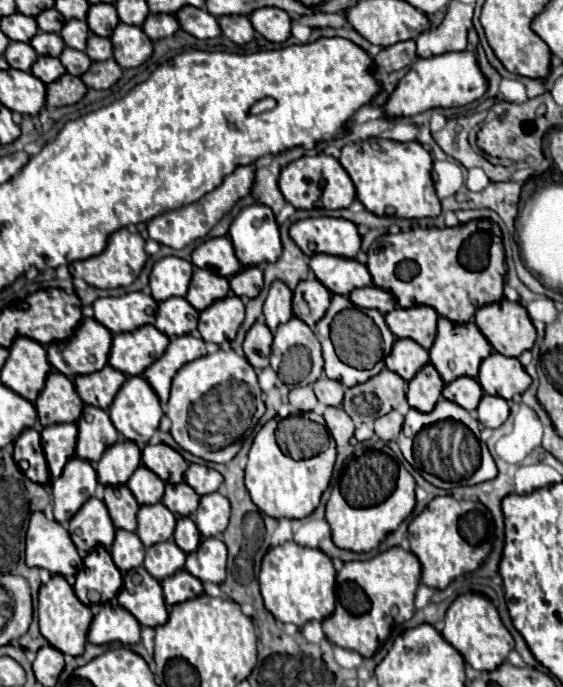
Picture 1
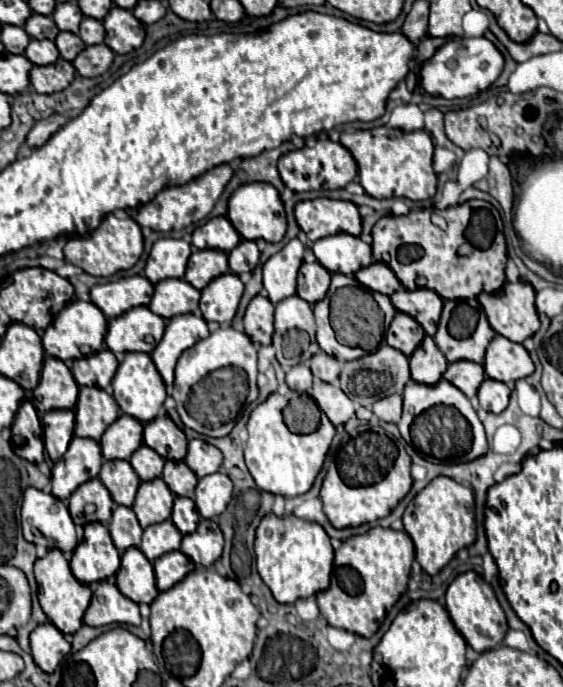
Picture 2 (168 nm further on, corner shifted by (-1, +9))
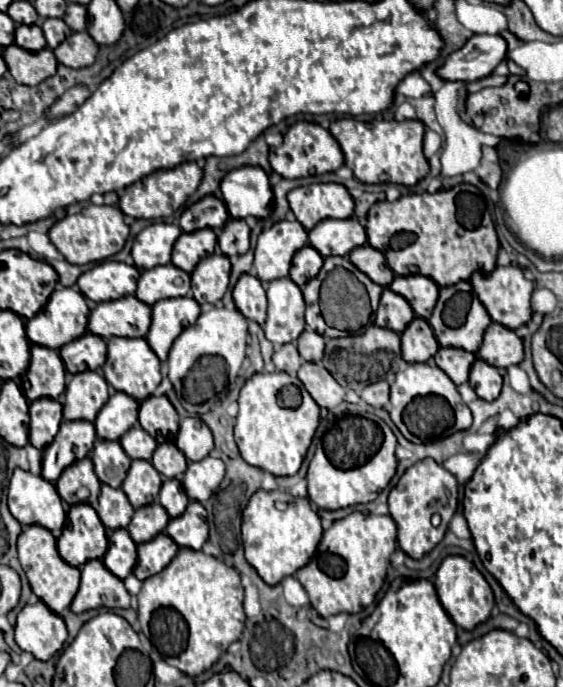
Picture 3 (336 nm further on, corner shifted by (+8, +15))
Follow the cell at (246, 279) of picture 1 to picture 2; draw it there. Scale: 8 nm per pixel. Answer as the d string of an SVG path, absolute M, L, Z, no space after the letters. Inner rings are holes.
M242 239L238 243L238 247L234 247L234 251L228 253L228 263L230 263L230 271L234 273L250 273L254 271L256 263L258 263L258 247L256 247L256 241L248 241L248 239Z

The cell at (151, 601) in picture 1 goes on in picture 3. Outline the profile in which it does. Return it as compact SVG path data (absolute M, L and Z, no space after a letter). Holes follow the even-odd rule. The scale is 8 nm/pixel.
M117 529L109 535L109 549L103 557L105 567L119 579L125 579L133 573L137 565L137 545L129 537L127 529Z

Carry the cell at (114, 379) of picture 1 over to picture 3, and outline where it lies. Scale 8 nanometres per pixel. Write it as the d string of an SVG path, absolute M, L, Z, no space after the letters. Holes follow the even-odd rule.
M85 333L83 337L63 345L59 349L59 357L69 373L79 373L85 369L95 371L107 359L107 345L101 337L93 333Z

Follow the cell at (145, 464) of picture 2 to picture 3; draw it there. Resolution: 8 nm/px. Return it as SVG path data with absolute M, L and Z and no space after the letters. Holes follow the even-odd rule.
M133 425L133 429L129 429L119 443L131 459L143 461L151 461L153 451L157 449L157 441L153 441L153 437L149 437L149 433L145 433L139 425Z

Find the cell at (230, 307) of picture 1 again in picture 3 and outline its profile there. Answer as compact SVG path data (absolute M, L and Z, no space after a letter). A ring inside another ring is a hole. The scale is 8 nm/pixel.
M207 255L191 273L191 293L199 305L217 305L229 287L231 265L225 255Z

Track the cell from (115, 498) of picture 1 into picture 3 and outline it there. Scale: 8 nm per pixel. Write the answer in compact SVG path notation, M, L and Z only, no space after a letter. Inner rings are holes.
M97 441L89 459L93 459L95 473L101 483L115 489L121 487L123 479L127 477L131 459L127 457L127 453L121 449L117 441Z

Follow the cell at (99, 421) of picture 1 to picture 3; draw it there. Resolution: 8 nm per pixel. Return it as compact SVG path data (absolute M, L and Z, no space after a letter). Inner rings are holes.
M85 371L69 377L63 399L63 419L65 421L89 421L93 423L101 407L109 399L107 381L95 373Z

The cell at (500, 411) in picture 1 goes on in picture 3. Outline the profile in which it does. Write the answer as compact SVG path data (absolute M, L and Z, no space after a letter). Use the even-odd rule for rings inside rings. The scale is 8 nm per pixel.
M477 359L471 367L471 377L469 377L471 387L475 389L477 397L483 401L495 401L501 393L501 375L495 367L485 365L485 361Z

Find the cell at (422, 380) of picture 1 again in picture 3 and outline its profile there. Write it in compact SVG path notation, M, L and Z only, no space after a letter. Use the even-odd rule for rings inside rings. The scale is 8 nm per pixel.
M415 317L401 333L401 355L407 363L427 363L439 351L437 339L425 319Z

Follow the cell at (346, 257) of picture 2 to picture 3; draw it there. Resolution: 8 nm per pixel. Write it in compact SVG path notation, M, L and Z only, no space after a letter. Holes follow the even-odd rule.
M325 219L325 221L317 223L309 231L309 243L311 243L313 249L319 251L321 257L331 257L331 255L345 257L355 247L363 247L367 243L367 233L365 233L365 229L355 219Z

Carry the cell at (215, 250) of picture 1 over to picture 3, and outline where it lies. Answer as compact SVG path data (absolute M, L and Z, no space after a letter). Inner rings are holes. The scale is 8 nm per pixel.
M205 197L191 205L181 215L181 229L185 233L193 233L199 229L213 229L221 231L225 223L229 221L229 211L225 209L225 203L217 197Z

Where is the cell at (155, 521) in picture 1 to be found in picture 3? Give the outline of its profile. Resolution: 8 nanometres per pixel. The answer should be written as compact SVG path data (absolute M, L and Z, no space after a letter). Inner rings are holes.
M133 461L121 489L125 491L133 509L139 509L157 501L161 485L163 477L149 461Z

